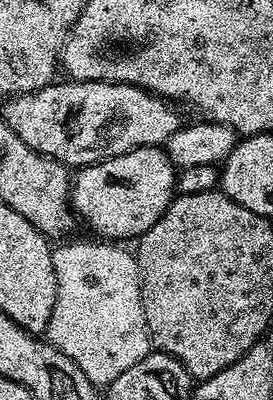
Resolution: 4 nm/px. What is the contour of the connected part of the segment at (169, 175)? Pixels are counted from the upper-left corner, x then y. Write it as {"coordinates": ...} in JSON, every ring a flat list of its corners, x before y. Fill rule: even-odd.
{"coordinates":[[146,147,130,151,116,159,98,163,92,167,82,168,73,179,73,206,75,214,80,220,87,222,92,236,103,241,123,241,119,239,132,239,138,241,161,221,161,217,175,202,177,198,177,168,171,162,171,156,166,150,157,147]]}

